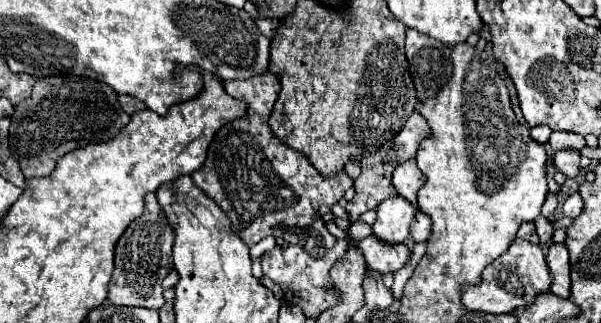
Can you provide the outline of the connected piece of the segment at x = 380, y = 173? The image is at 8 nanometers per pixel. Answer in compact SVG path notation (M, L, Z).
M414 111L414 115L406 121L406 125L404 125L404 129L400 131L400 135L396 135L392 141L388 141L386 145L382 145L376 153L364 155L364 159L362 159L362 175L354 181L354 191L356 191L356 195L354 195L352 201L346 203L346 211L350 213L350 223L356 221L364 211L376 209L384 199L390 199L392 195L396 195L396 191L394 191L394 187L392 187L392 171L394 171L400 163L404 163L404 159L414 157L420 141L422 141L424 137L428 137L428 135L430 135L430 127L428 127L426 119L424 119L418 111Z

